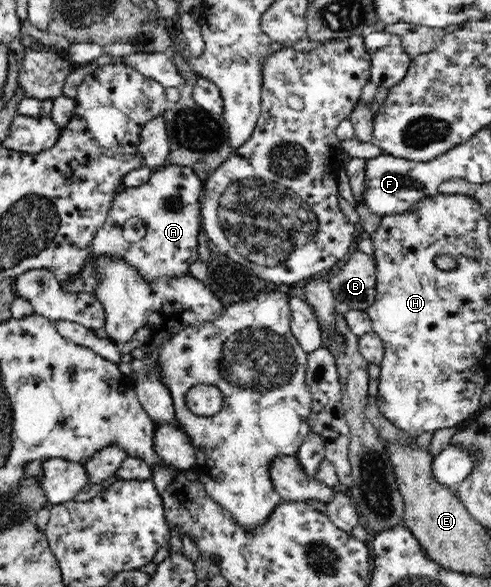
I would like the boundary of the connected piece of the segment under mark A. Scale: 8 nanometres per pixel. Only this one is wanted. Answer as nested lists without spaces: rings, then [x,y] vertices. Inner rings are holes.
[[[166,163],[155,169],[145,185],[123,188],[112,200],[106,223],[95,233],[86,269],[70,285],[61,285],[63,290],[93,294],[95,273],[93,273],[92,258],[96,256],[122,257],[148,280],[184,274],[199,257],[198,232],[203,226],[200,203],[202,191],[203,182],[192,168],[172,163]],[[132,217],[140,217],[146,223],[144,237],[140,237],[138,241],[128,241],[128,237],[124,235],[130,231],[140,235],[138,225],[128,223]]]

